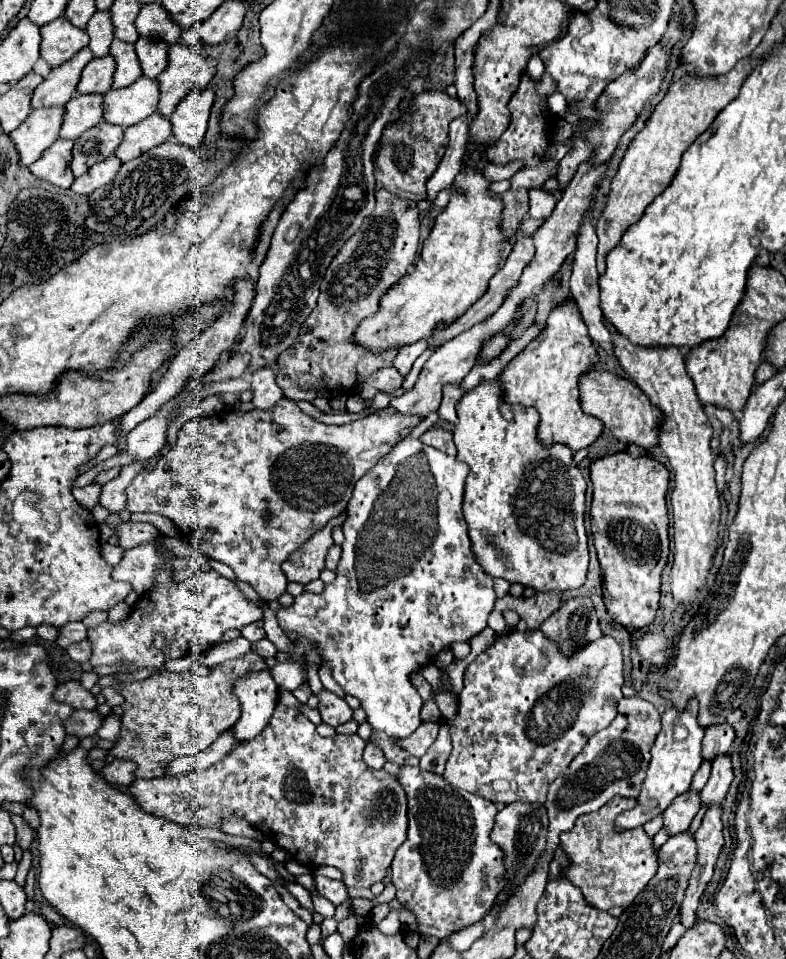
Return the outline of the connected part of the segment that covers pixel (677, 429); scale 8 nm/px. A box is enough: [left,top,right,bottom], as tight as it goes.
[604,322,720,606]

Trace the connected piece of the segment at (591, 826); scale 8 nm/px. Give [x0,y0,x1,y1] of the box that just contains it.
[560,798,658,910]

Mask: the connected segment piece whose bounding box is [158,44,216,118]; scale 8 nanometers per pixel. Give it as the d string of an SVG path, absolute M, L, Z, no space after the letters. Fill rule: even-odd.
M174 44L168 48L168 66L158 76L160 82L160 102L158 112L164 118L170 118L176 104L184 98L184 94L206 88L214 78L216 68L206 62L206 58L198 56L190 50L190 46Z

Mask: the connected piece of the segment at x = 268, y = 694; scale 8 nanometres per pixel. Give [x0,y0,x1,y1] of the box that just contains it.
[232,670,278,740]

